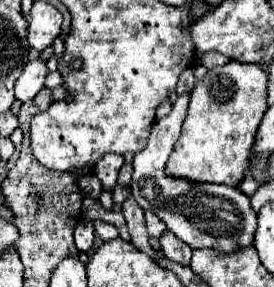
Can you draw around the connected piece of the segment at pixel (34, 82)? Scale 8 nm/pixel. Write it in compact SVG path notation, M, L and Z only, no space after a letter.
M38 57L38 59L30 61L16 81L16 99L20 99L22 103L34 99L36 93L44 87L46 75L48 75L48 67L46 67L44 59Z

